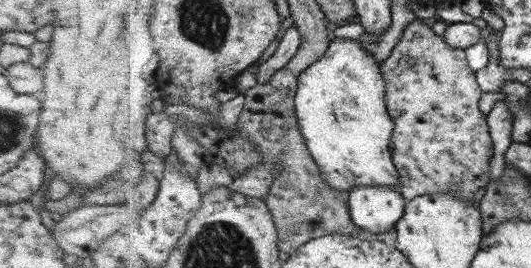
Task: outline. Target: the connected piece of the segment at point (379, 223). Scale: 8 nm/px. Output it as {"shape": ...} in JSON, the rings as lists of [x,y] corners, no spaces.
{"shape":[[[358,186],[350,192],[348,204],[354,221],[373,234],[395,228],[407,210],[400,190],[384,186]]]}

